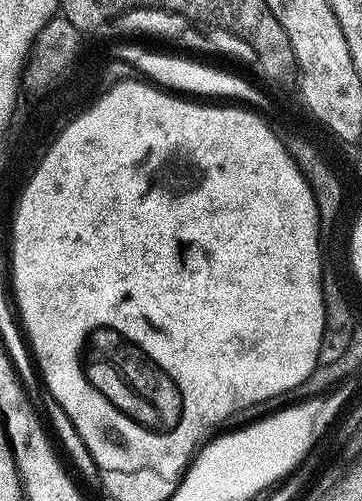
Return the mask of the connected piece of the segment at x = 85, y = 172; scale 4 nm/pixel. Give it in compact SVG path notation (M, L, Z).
M117 89L114 93L114 103L104 103L100 115L88 115L88 123L84 123L82 131L82 147L64 147L64 151L56 151L56 155L50 155L48 171L46 175L40 175L40 183L36 188L36 199L26 199L22 213L20 214L20 231L16 241L16 291L18 303L24 306L24 320L26 327L23 334L34 356L35 366L38 368L39 378L44 379L50 394L56 398L58 406L64 410L66 418L72 422L72 427L77 431L82 440L82 447L95 462L101 459L104 467L120 467L124 459L130 459L134 467L160 467L160 473L176 473L176 467L187 471L190 461L196 458L196 452L200 450L201 441L208 441L221 430L220 427L235 411L244 411L247 407L256 407L267 399L276 399L295 387L300 387L312 375L312 370L317 369L319 364L319 346L322 345L324 331L324 302L323 285L321 283L322 268L320 259L316 256L316 246L320 243L319 209L316 208L315 195L311 192L310 185L304 180L302 173L296 167L290 153L283 145L281 136L268 128L268 123L263 114L252 109L245 109L240 105L212 105L207 107L204 101L189 101L184 97L177 97L167 90L160 89L156 93L146 89Z

